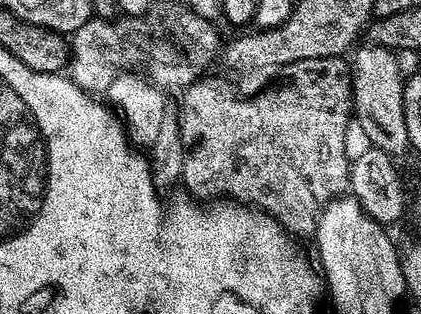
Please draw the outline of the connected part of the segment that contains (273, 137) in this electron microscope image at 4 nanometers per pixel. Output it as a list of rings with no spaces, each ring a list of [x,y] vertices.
[[[341,56],[305,58],[303,62],[291,62],[287,66],[283,66],[279,69],[278,76],[281,77],[278,78],[277,85],[274,88],[265,88],[262,92],[255,93],[254,96],[236,96],[227,85],[220,84],[217,80],[207,80],[208,78],[200,78],[194,81],[189,88],[180,93],[181,108],[176,109],[176,114],[179,122],[179,134],[185,151],[180,183],[185,184],[186,190],[190,192],[186,193],[198,201],[213,202],[218,198],[228,198],[238,204],[247,204],[259,208],[267,215],[275,217],[285,227],[286,232],[294,237],[312,237],[316,233],[317,220],[320,219],[322,210],[350,187],[351,156],[344,148],[348,124],[354,115],[350,61]]]

